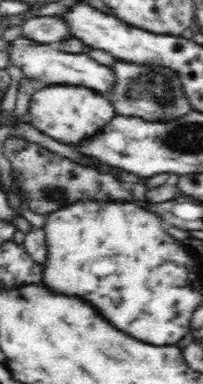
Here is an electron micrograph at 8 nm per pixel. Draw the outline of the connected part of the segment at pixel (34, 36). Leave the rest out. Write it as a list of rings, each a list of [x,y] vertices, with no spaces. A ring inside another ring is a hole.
[[[35,16],[21,25],[22,34],[34,42],[48,42],[57,46],[72,39],[68,24],[56,16]]]

